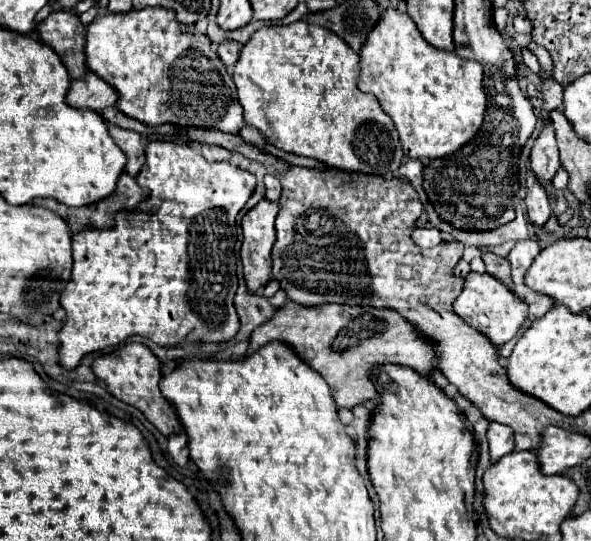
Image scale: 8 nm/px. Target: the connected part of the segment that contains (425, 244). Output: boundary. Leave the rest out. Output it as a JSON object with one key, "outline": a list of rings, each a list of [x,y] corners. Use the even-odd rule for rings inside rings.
{"outline":[[[417,228],[413,232],[413,242],[421,248],[431,248],[431,246],[437,246],[443,242],[441,238],[441,230],[439,228]]]}

